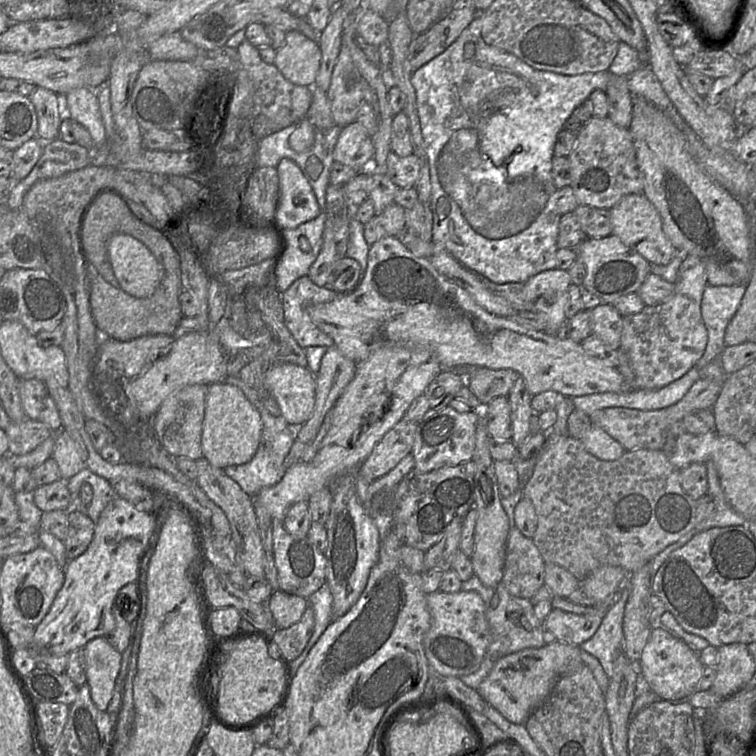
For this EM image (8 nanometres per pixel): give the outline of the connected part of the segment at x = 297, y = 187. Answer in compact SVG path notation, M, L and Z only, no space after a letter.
M283 158L277 166L279 199L275 219L284 229L294 229L320 213L316 196L299 166Z

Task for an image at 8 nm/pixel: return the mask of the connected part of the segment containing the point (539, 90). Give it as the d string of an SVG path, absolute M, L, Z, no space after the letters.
M477 14L475 18L472 20L472 22L464 29L461 34L457 37L457 39L440 55L437 57L433 58L430 60L428 63L424 64L420 68L418 68L416 71L412 73L411 76L411 84L415 89L416 92L416 104L417 104L417 112L419 116L419 121L420 121L420 126L421 126L421 133L423 136L423 144L424 144L424 150L426 153L426 157L428 160L429 168L430 168L430 179L431 179L431 199L430 199L430 207L433 212L433 237L432 237L432 242L435 244L435 246L439 249L443 249L447 251L449 254L451 254L460 264L462 264L466 269L469 271L472 271L480 276L483 276L490 281L498 284L504 284L504 283L510 283L510 282L515 282L515 283L524 283L526 282L529 278L533 277L534 275L544 271L544 270L549 270L549 269L555 269L557 260L556 260L556 251L558 250L557 246L557 239L558 239L558 233L559 233L559 222L561 218L561 214L559 213L557 209L557 200L556 200L556 192L557 188L555 187L553 183L553 177L552 177L552 159L554 157L554 146L556 143L557 135L558 133L564 129L564 124L566 120L570 117L574 109L580 105L582 102L584 102L586 99L589 98L590 94L596 90L602 90L606 92L608 83L610 81L610 78L612 76L626 76L627 79L627 86L629 91L632 94L632 106L633 106L633 97L643 97L646 99L648 103L653 104L655 107L657 107L659 110L661 110L666 116L668 116L672 122L680 129L685 137L686 133L695 133L693 129L687 124L687 122L684 120L684 118L679 114L677 111L676 107L674 104L671 102L671 100L668 98L666 93L664 92L660 82L658 81L657 77L654 75L652 72L649 64L642 66L642 63L639 59L639 53L631 48L628 44L625 42L620 42L619 47L618 47L618 52L617 55L615 56L614 60L612 61L609 70L607 71L602 71L602 72L596 72L596 73L583 73L583 74L577 74L577 75L563 75L563 74L558 74L550 71L544 71L544 70L537 70L534 69L533 67L529 66L526 64L524 61L519 59L517 56L514 54L500 49L495 46L490 46L486 44L482 38L481 34L481 19L480 15Z

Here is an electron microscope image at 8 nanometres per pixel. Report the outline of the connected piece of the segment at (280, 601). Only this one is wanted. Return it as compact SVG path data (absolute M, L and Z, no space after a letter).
M274 590L268 600L277 629L285 629L300 620L307 605L308 599L282 590Z

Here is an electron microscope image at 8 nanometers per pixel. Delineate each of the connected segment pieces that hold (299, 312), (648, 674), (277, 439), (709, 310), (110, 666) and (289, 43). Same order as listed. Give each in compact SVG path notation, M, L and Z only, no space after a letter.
M308 276L297 279L281 294L285 324L302 348L334 345L333 339L312 322L308 306L330 302L339 295L326 287L319 287Z
M662 626L652 627L639 660L639 671L648 688L659 699L665 701L687 700L697 690L704 667L698 652L691 646Z
M238 375L227 376L225 382L240 388L261 416L262 434L253 458L244 464L224 468L224 472L228 477L233 479L246 494L254 497L262 489L275 485L283 477L286 470L283 462L290 452L295 439L295 428L297 427L289 425L282 416L270 414L260 401L257 392L241 380Z
M747 284L705 286L701 314L708 340L704 354L695 367L700 370L718 359L725 347L724 336L730 319L735 315L745 294Z
M104 636L91 639L83 649L91 699L99 710L106 711L120 670L121 653Z
M299 31L286 32L284 45L276 50L275 66L296 85L313 87L320 68L319 43Z

